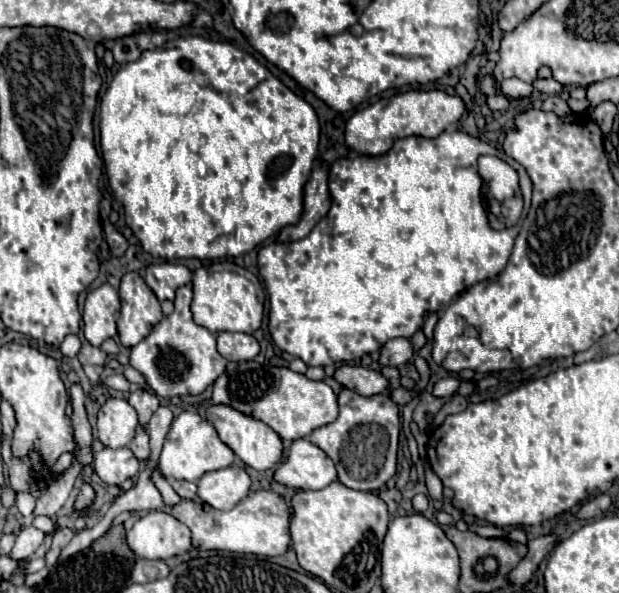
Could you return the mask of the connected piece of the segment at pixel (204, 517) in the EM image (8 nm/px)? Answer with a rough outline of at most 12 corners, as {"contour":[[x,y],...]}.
{"contour":[[258,490],[232,510],[182,500],[170,514],[200,550],[280,556],[290,510]]}

